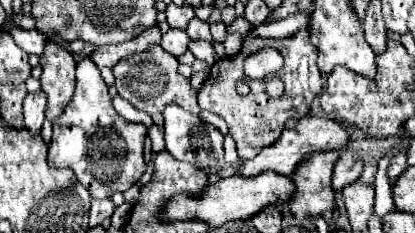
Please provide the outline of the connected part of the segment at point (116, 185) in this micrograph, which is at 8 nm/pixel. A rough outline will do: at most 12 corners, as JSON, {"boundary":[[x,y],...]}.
{"boundary":[[77,64],[47,160],[93,198],[145,172],[145,124],[115,112],[99,68]]}

